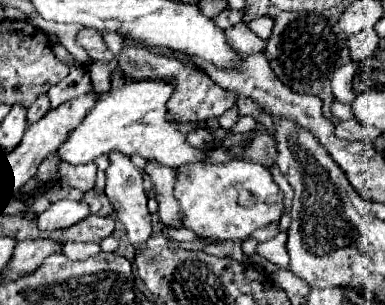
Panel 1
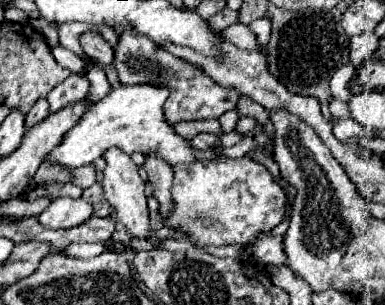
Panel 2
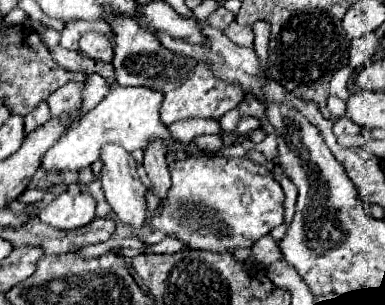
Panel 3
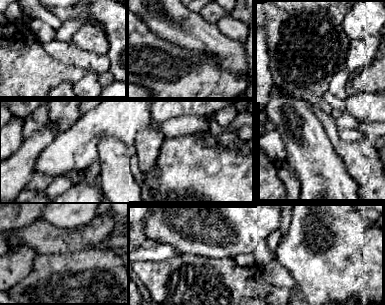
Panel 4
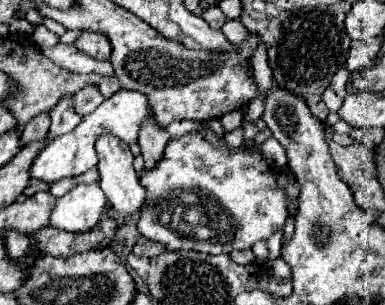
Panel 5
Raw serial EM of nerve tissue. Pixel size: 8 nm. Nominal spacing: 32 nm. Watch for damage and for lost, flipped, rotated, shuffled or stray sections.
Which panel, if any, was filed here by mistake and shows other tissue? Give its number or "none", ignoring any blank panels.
none

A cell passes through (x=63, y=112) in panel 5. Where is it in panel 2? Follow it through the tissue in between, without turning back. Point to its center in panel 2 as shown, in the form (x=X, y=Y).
(x=74, y=89)

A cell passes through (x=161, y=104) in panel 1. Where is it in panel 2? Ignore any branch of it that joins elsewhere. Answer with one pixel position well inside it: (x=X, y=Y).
(x=131, y=117)

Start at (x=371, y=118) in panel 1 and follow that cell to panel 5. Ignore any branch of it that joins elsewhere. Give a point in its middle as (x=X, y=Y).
(x=367, y=110)

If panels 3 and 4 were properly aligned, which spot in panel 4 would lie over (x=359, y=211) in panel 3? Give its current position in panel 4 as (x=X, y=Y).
(x=355, y=214)

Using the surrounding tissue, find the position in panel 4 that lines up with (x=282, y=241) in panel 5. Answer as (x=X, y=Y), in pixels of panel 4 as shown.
(x=278, y=244)

